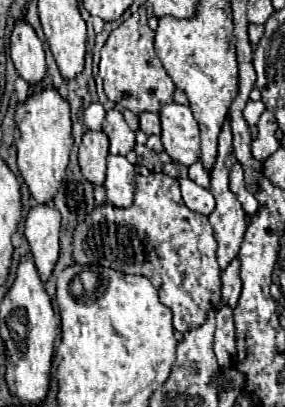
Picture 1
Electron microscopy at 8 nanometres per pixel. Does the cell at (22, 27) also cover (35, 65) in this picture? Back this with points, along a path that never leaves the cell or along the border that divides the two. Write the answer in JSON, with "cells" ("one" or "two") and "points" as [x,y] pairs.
{"cells":"one","points":[[38,57]]}

